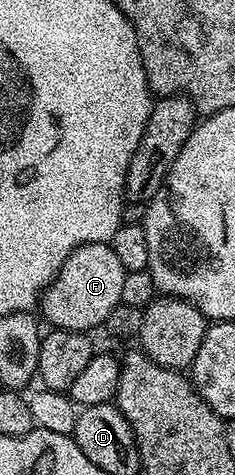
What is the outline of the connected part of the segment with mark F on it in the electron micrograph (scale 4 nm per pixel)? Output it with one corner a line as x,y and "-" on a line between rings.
87,243
79,246
66,259
59,278
43,292
39,302
39,310
44,315
42,318
47,319
56,330
87,333
97,326
100,328
113,309
122,304
121,292
126,276
127,271
110,244

